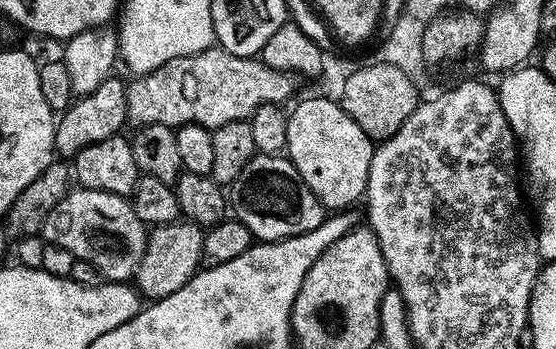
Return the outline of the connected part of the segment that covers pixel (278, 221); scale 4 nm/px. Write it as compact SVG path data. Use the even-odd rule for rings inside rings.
M257 153L242 169L242 175L230 186L230 209L235 220L251 231L257 242L285 241L306 231L314 231L324 222L324 205L306 187L302 175L287 156L275 153Z

